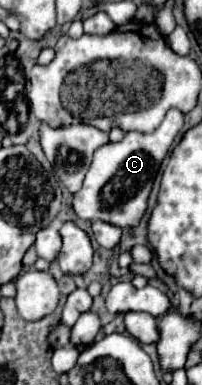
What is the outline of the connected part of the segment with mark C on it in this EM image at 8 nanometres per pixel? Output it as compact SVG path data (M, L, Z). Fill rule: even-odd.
M167 113L165 121L153 133L131 131L119 143L107 143L95 151L93 163L85 175L81 191L73 195L73 209L81 219L107 221L117 227L135 227L147 211L147 197L159 163L171 149L175 135L183 127L181 113Z

